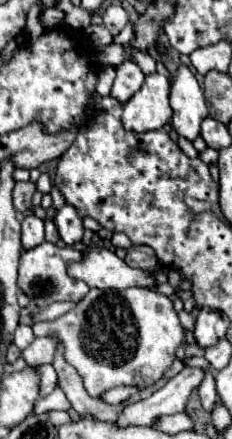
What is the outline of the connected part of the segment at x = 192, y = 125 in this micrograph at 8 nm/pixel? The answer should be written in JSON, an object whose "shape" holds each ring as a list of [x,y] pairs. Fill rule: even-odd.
{"shape":[[[180,66],[172,80],[170,106],[174,110],[172,128],[192,142],[200,134],[202,120],[208,116],[208,106],[198,80],[186,66]]]}

